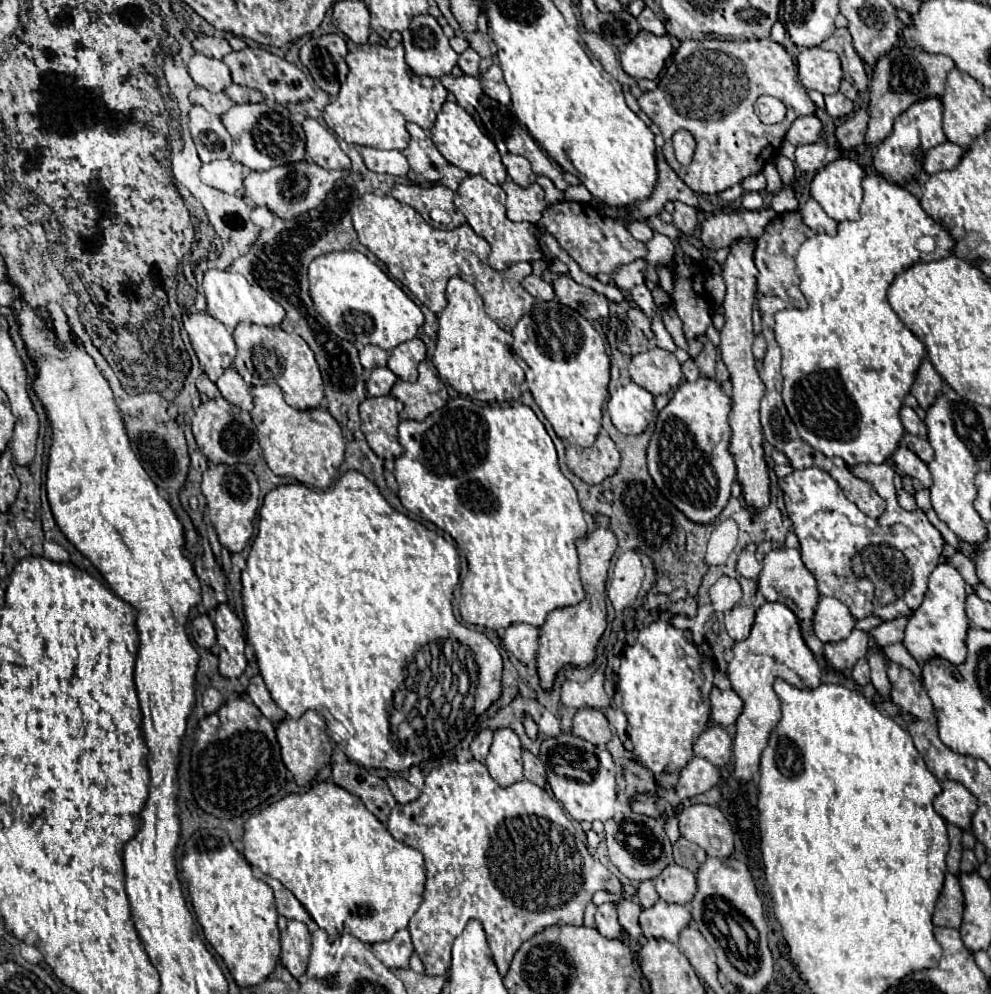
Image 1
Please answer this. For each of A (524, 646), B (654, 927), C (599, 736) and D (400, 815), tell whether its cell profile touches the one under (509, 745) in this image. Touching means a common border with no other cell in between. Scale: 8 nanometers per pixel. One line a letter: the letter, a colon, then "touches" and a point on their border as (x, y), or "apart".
A: apart
B: apart
C: apart
D: touches (496, 780)

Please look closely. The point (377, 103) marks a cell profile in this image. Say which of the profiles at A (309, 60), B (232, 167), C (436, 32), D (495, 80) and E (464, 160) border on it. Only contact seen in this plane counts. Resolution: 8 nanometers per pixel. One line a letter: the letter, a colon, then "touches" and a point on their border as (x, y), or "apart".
A: touches (346, 75)
B: apart
C: touches (411, 68)
D: apart
E: touches (436, 116)

